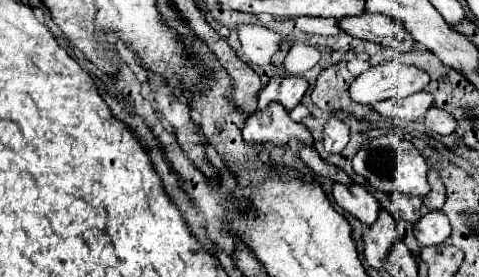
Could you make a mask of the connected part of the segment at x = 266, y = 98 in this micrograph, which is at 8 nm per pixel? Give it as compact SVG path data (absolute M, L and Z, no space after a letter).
M282 77L270 79L270 83L258 95L258 109L266 109L270 103L280 103L286 111L300 105L304 93L308 91L308 81L302 77Z

